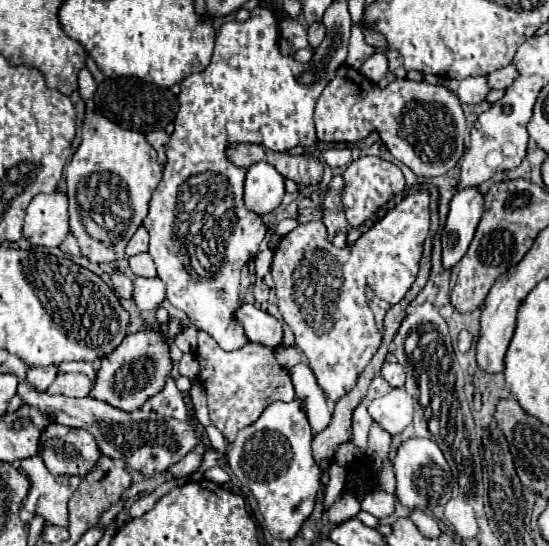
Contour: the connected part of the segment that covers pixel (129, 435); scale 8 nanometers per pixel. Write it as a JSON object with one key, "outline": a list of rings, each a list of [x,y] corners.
{"outline":[[[25,380],[19,382],[17,394],[21,396],[21,400],[25,404],[37,408],[41,414],[55,416],[57,424],[65,424],[71,428],[85,428],[87,432],[93,434],[93,438],[103,454],[111,456],[113,460],[123,462],[131,470],[143,472],[145,476],[165,474],[171,464],[179,462],[197,444],[195,432],[189,422],[161,418],[149,406],[143,406],[135,412],[123,412],[123,410],[117,410],[115,406],[109,406],[107,402],[101,402],[91,396],[65,398],[63,394],[39,392],[35,386],[29,386],[29,382],[25,382]]]}

